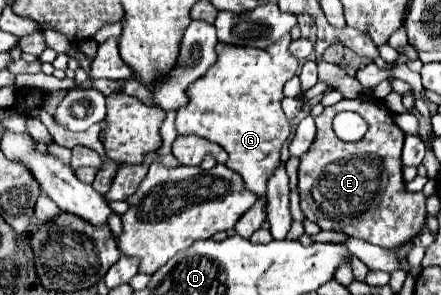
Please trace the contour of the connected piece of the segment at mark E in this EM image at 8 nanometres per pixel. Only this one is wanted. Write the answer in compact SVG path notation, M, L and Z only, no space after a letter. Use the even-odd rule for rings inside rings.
M371 98L371 100L341 100L333 106L327 106L317 118L317 136L311 144L311 148L301 156L299 164L299 194L301 194L301 210L307 220L315 222L321 230L339 230L353 238L367 240L371 244L395 250L403 246L405 242L419 236L419 232L425 226L425 196L421 192L411 194L405 192L405 182L401 174L401 146L405 132L395 124L395 114L389 112L387 104L383 100ZM353 110L361 114L361 118L369 124L367 134L359 142L343 142L335 136L331 122L337 112Z

